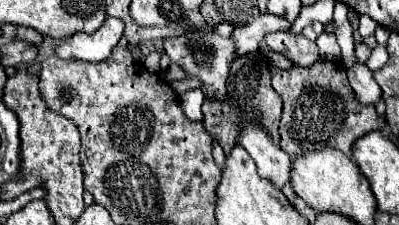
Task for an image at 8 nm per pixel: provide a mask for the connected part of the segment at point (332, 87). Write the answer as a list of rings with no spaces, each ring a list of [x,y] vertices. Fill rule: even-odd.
[[[318,60],[308,68],[294,64],[288,70],[270,66],[272,86],[284,100],[280,120],[280,148],[290,156],[304,156],[306,152],[336,148],[342,154],[352,154],[352,144],[370,130],[380,128],[382,118],[374,106],[360,106],[346,78],[346,68],[340,60]]]

